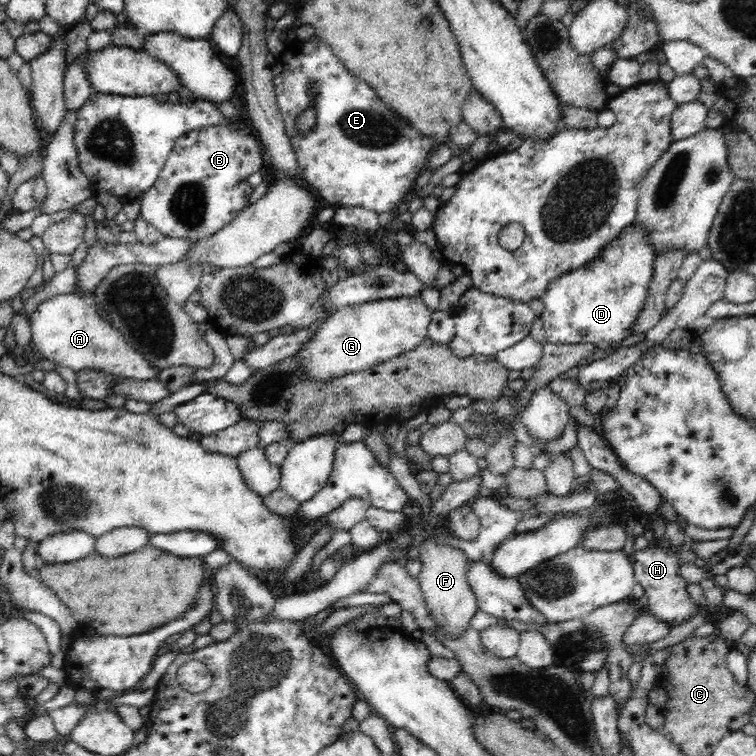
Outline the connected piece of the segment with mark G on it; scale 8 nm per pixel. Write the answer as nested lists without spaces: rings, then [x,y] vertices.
[[[420,295],[348,306],[324,319],[324,324],[318,328],[312,340],[304,344],[294,357],[298,357],[301,372],[316,381],[358,372],[416,348],[428,337],[432,312]]]

